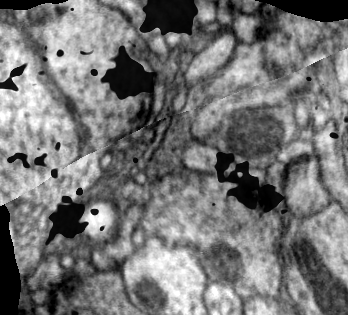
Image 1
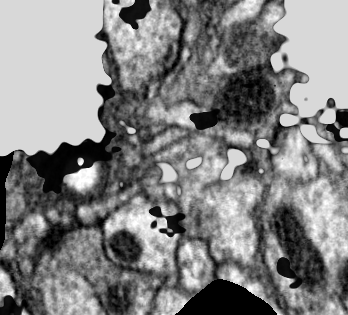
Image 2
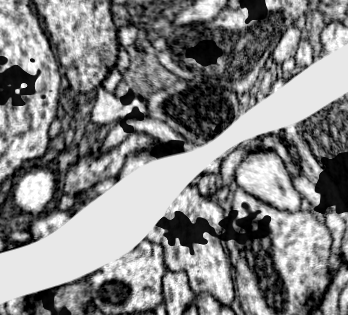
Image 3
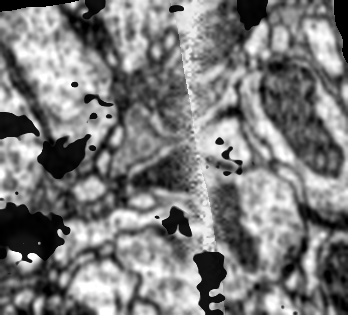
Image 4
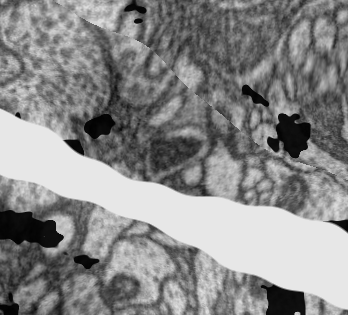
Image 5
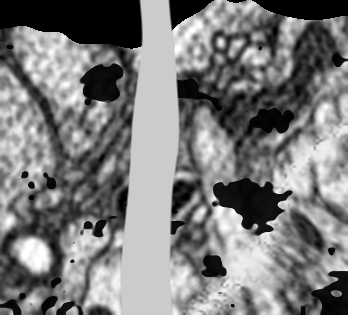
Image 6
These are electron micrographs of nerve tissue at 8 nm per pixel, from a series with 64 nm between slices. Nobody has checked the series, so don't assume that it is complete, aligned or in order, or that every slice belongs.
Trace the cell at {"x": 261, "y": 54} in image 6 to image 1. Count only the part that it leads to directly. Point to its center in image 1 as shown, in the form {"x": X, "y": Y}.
{"x": 212, "y": 60}

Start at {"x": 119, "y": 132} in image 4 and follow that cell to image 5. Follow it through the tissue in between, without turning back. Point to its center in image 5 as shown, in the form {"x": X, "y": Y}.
{"x": 169, "y": 110}

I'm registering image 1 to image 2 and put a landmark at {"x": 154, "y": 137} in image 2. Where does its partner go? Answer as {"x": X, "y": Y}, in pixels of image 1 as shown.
{"x": 163, "y": 177}

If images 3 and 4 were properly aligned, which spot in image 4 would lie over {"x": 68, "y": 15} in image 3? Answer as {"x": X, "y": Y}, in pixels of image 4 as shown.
{"x": 60, "y": 91}

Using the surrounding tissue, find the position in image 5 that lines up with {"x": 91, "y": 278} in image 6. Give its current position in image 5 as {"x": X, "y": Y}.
{"x": 114, "y": 250}

